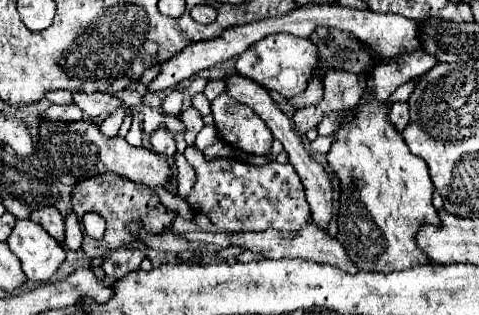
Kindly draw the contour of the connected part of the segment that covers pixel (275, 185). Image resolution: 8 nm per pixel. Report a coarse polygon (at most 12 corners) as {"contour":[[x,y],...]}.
{"contour":[[185,157],[187,201],[223,231],[297,231],[311,213],[293,165]]}

